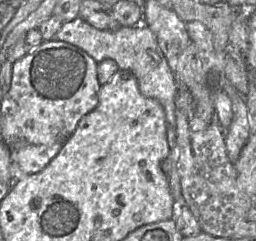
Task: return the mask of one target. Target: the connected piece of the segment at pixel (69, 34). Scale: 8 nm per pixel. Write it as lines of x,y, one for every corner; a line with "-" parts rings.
77,17
73,21
64,22
60,30
55,34
53,41
64,41
75,45
85,51
97,63
104,59
114,60
119,69
131,71
138,81
140,92
149,98
154,98
163,106
166,116
167,141
169,155
161,164
161,169
167,177
171,194
179,205
186,205
181,192
180,177
177,169
179,148
176,142
175,120
175,95
177,85
174,75
161,51
155,34
146,25
133,27
119,27
117,30
100,30
85,20

